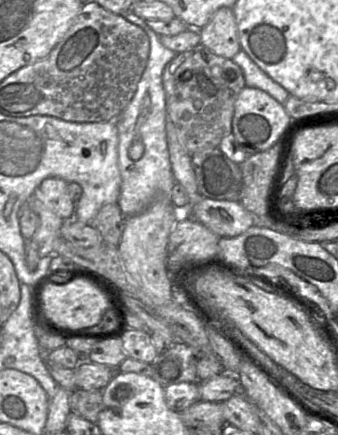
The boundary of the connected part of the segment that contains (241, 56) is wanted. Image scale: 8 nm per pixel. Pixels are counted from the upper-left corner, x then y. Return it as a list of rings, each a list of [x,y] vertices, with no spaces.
[[[240,49],[232,60],[242,69],[247,87],[261,89],[284,105],[290,96],[289,92],[269,77],[244,50]]]

